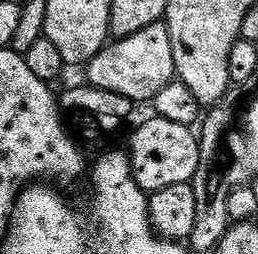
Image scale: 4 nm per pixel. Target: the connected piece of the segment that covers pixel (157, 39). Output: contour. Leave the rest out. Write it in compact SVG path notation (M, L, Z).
M165 26L146 27L134 35L117 40L119 43L107 46L93 60L98 70L97 86L104 91L111 91L120 97L128 97L131 101L146 99L153 101L168 84L175 82L176 72L173 57L173 45Z

